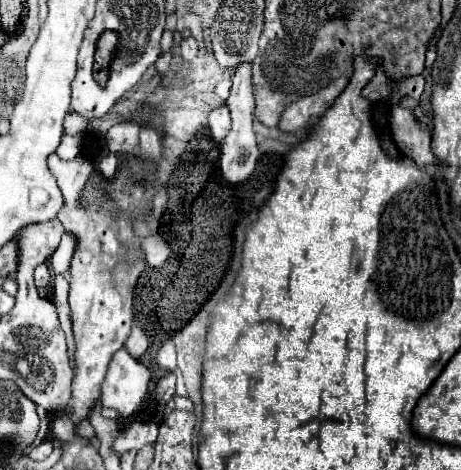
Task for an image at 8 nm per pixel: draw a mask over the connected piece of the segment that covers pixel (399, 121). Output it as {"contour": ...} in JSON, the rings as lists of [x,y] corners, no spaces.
{"contour":[[[399,105],[391,107],[391,137],[395,139],[399,151],[417,165],[437,163],[435,155],[431,155],[431,133],[423,131],[415,123],[415,117],[409,109]]]}

